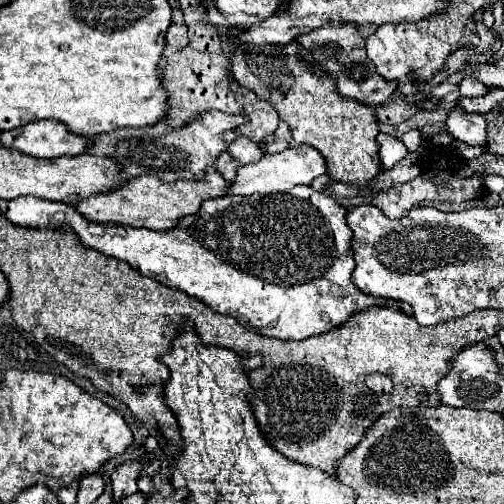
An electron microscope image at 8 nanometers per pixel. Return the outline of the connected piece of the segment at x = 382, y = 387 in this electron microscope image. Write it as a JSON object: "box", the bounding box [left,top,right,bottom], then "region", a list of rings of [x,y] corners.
{"box":[368,374,388,392],"region":[[[372,374],[368,378],[368,386],[374,392],[388,392],[388,376],[384,376],[384,374]]]}

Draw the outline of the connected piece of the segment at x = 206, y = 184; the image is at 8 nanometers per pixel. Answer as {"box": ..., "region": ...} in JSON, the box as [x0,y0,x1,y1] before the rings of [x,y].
{"box":[74,166,228,230],"region":[[[208,166],[204,176],[196,182],[192,180],[178,180],[178,182],[162,182],[156,176],[138,176],[124,180],[120,188],[114,192],[102,192],[100,196],[90,196],[88,200],[76,200],[74,208],[92,222],[114,222],[134,228],[150,228],[150,230],[170,230],[178,218],[186,214],[194,214],[200,208],[204,198],[224,196],[228,182],[216,172],[214,166]]]}

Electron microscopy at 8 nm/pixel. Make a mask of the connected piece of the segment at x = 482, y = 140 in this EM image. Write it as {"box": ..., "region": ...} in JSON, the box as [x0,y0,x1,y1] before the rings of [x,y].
{"box":[446,106,486,146],"region":[[[452,106],[448,110],[446,128],[456,140],[460,140],[468,146],[484,146],[486,144],[486,120],[482,114],[466,112],[460,106]]]}

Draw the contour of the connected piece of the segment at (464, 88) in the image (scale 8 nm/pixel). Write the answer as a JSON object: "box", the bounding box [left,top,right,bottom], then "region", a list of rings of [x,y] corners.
{"box":[460,80,488,96],"region":[[[462,80],[460,82],[460,96],[484,96],[486,90],[488,88],[478,80]]]}

